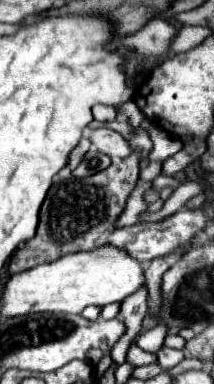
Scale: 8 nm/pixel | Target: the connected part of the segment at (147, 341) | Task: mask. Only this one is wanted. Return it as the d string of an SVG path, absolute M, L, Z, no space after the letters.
M157 324L155 328L151 328L151 330L147 330L145 334L141 334L135 344L137 344L139 348L143 348L145 352L155 354L155 352L161 350L161 346L163 346L163 342L165 342L165 336L167 336L167 330L169 330L169 328L165 328L165 324Z

